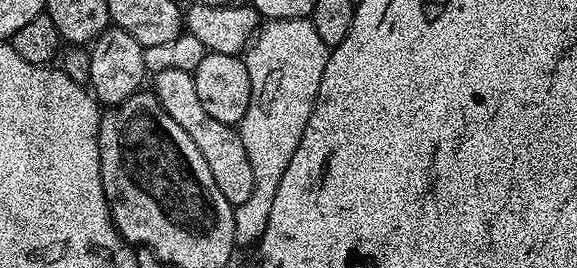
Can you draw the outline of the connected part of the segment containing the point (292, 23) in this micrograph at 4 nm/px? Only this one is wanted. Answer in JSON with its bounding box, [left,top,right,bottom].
[234,18,328,245]

